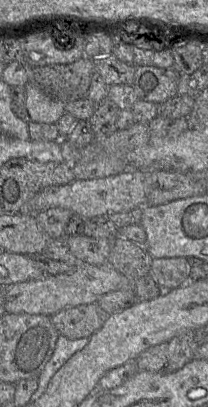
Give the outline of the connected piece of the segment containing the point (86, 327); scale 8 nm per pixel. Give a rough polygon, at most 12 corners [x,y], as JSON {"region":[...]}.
{"region":[[97,303],[50,318],[61,336],[93,335],[108,317]]}

